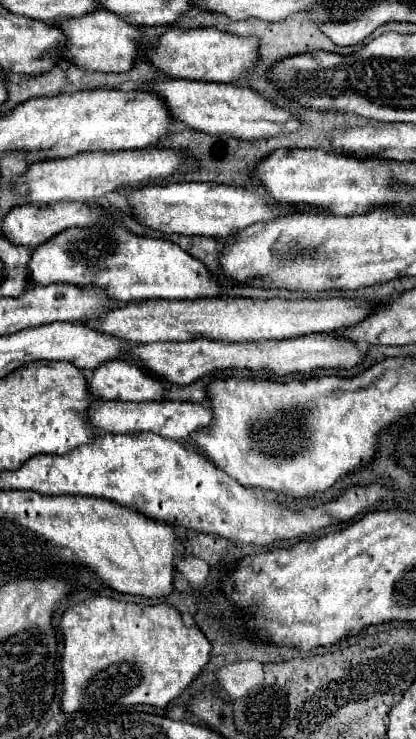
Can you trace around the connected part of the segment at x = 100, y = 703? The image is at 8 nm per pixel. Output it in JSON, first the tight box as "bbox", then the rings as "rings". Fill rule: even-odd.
{"bbox":[60,596,210,712],"rings":[[[94,596],[68,608],[60,620],[60,630],[64,636],[64,654],[62,654],[64,712],[94,710],[110,704],[122,704],[122,706],[148,704],[156,708],[166,708],[194,680],[194,676],[204,668],[210,656],[210,642],[200,632],[200,628],[186,626],[180,618],[180,612],[166,602],[140,606],[136,602],[122,602],[104,596]]]}

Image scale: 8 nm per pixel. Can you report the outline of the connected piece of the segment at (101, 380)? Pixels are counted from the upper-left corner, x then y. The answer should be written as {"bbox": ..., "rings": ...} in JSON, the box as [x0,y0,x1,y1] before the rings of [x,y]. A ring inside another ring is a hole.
{"bbox":[88,360,164,402],"rings":[[[110,360],[98,366],[88,388],[96,400],[146,402],[164,398],[164,388],[158,378],[144,374],[144,370],[124,360]]]}

